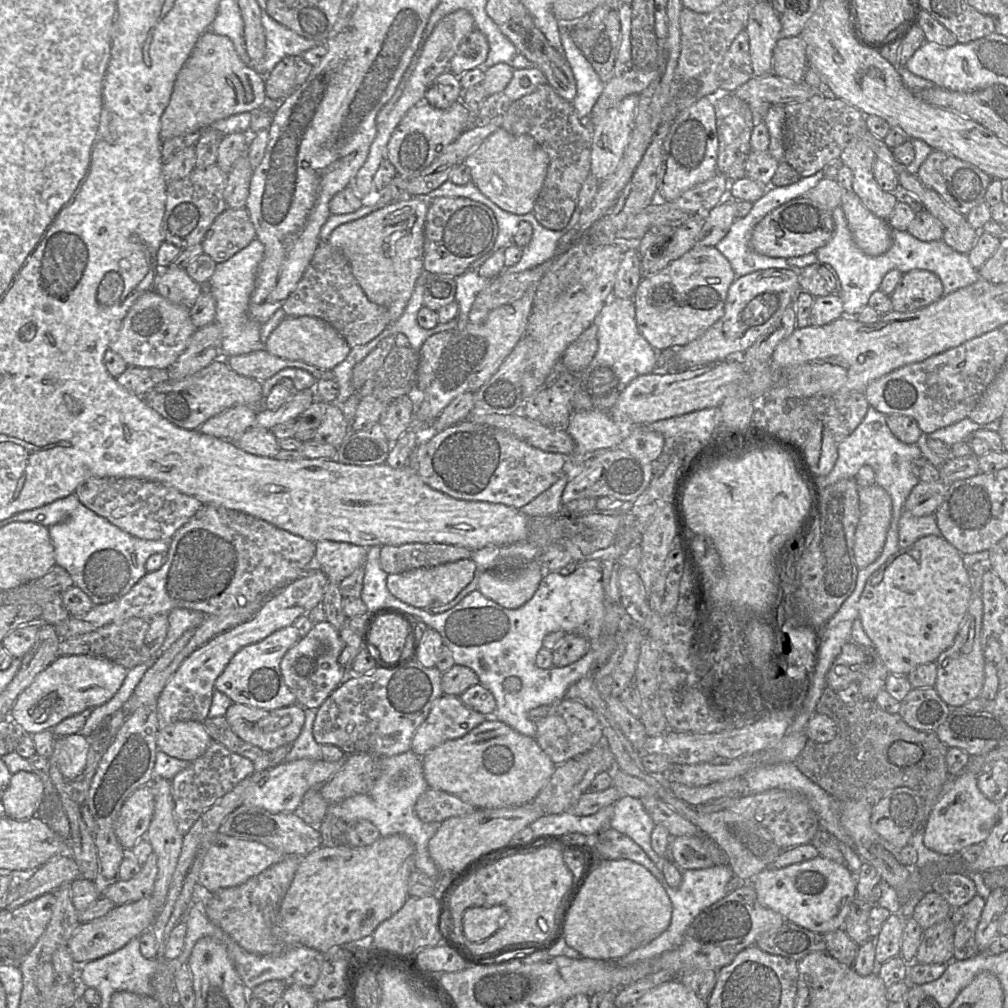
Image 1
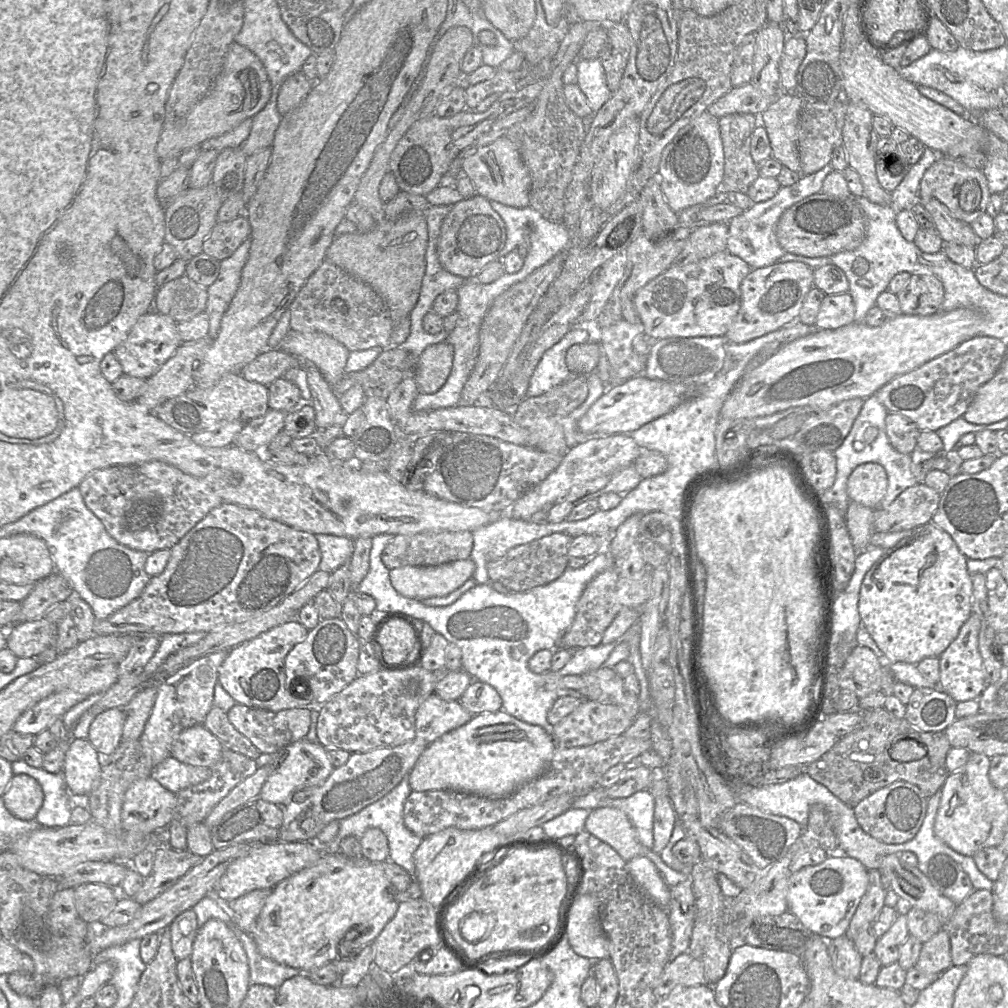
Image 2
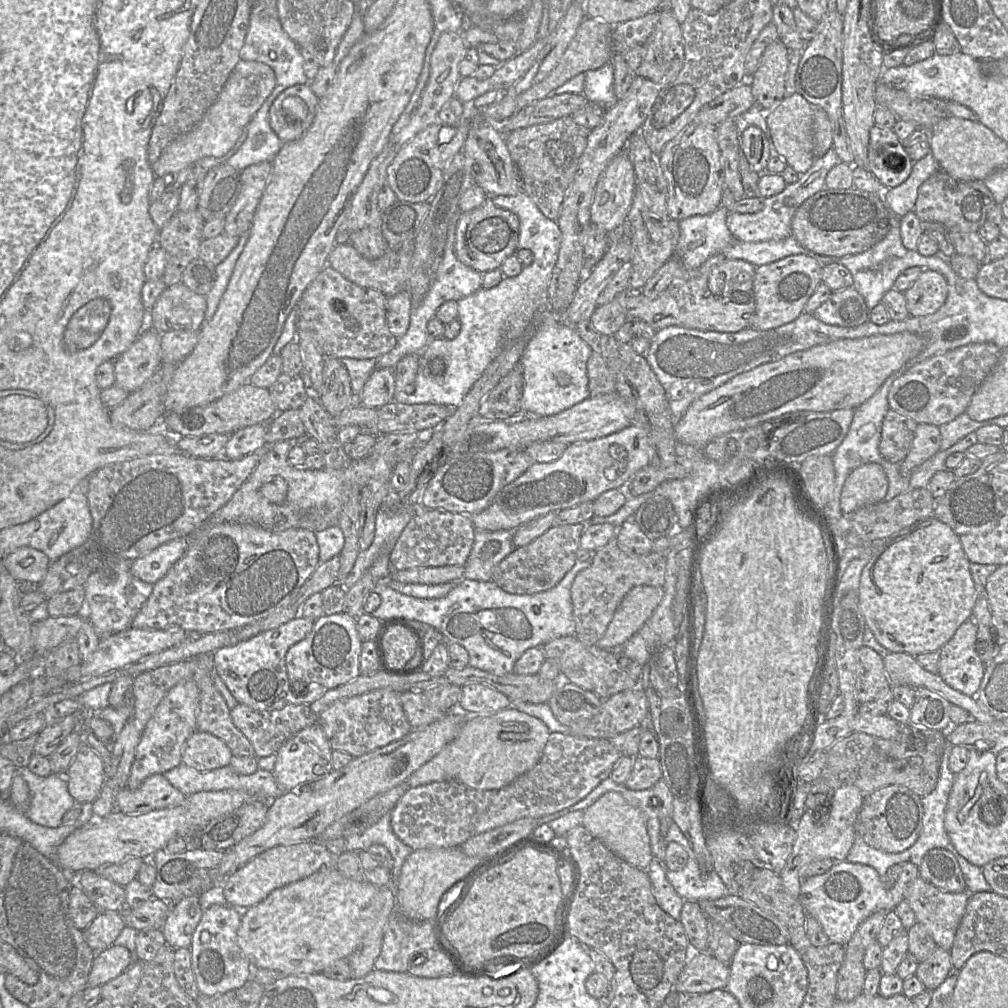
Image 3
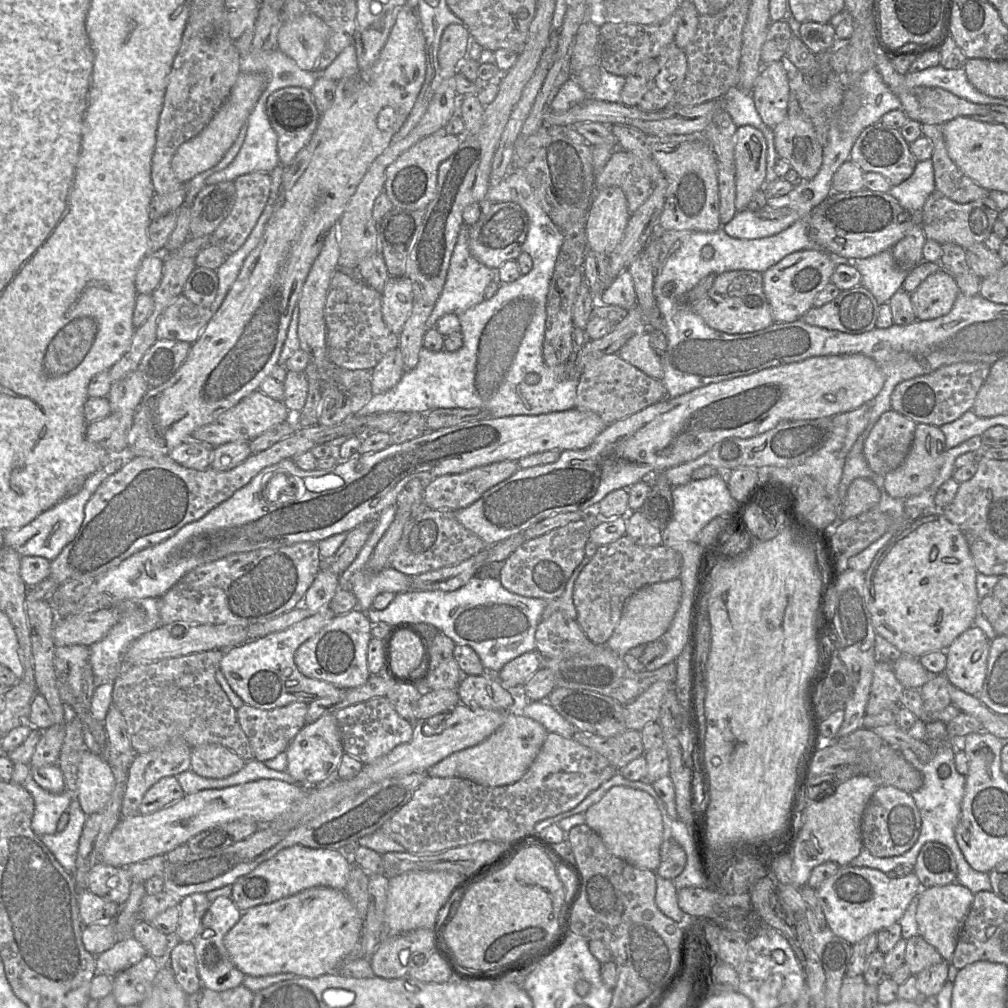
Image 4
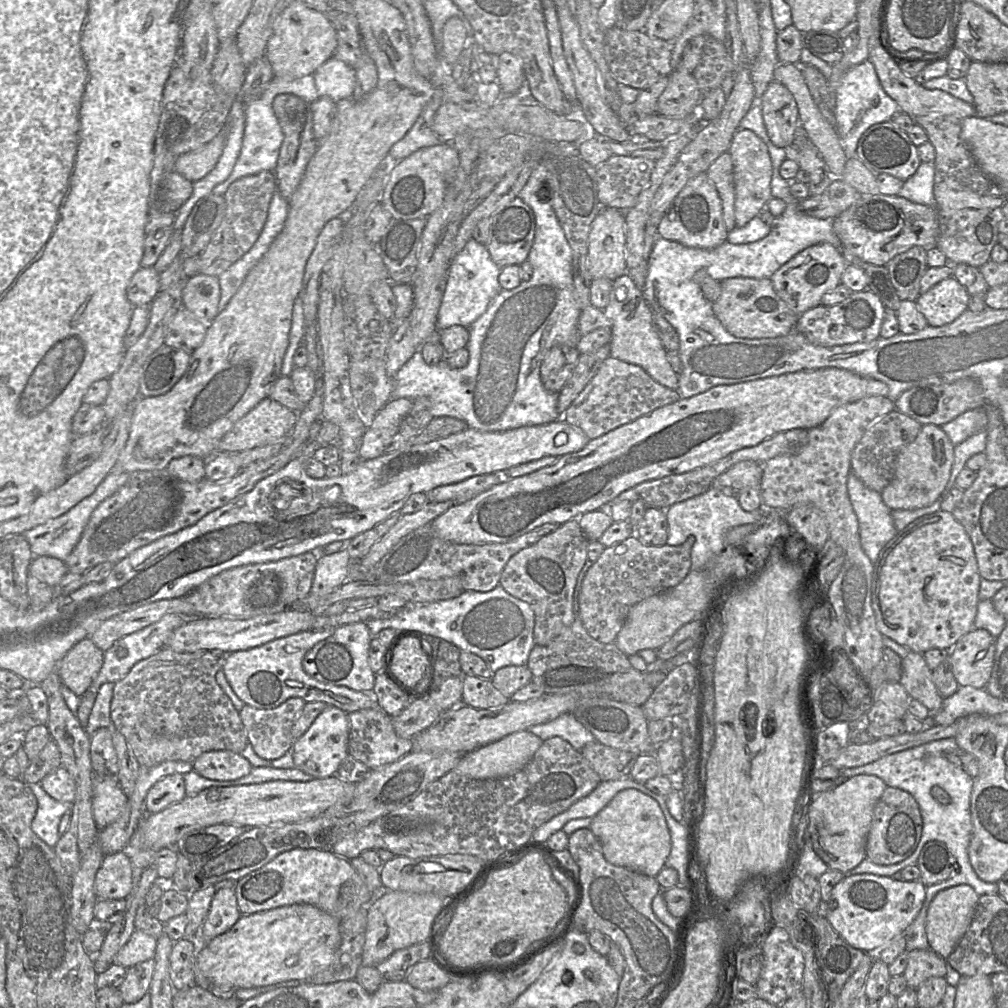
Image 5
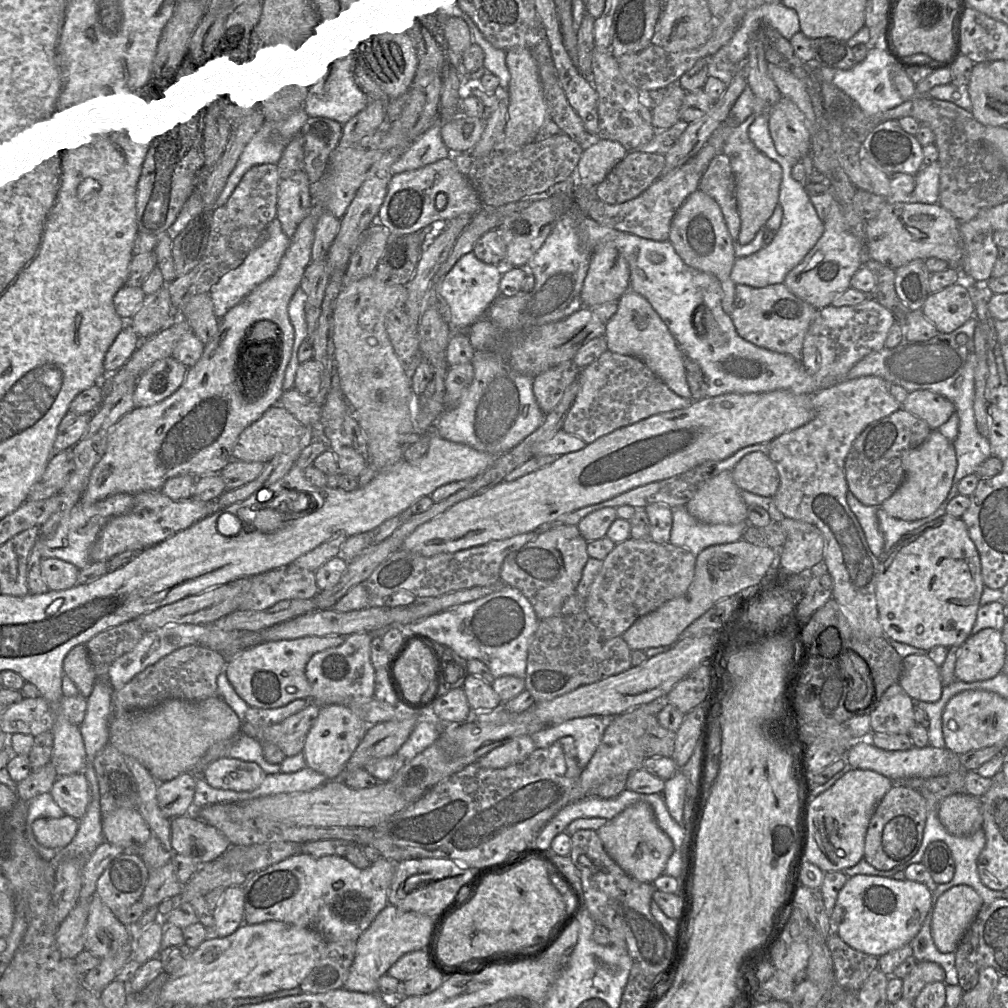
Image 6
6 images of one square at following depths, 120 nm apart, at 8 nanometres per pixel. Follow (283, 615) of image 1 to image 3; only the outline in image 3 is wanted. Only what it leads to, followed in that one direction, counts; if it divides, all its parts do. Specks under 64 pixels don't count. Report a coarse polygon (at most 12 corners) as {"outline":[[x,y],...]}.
{"outline":[[194,681],[166,693],[142,731],[126,787],[182,763],[196,730]]}

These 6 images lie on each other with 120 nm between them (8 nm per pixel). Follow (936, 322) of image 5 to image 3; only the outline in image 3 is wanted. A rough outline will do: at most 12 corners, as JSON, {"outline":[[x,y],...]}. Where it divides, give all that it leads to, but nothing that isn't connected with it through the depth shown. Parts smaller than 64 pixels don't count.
{"outline":[[923,270],[903,294],[910,317],[945,303],[948,284]]}

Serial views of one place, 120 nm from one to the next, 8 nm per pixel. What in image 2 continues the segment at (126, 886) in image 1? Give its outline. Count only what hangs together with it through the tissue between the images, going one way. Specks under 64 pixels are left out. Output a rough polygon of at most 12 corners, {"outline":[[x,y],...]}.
{"outline":[[155,843],[151,874],[131,898],[143,905],[204,857]]}

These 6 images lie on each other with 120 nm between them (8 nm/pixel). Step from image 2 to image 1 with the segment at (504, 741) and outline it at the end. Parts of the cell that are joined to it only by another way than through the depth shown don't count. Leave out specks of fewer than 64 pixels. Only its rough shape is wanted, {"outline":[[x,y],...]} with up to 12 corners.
{"outline":[[493,717],[421,759],[475,808],[531,802],[557,767]]}

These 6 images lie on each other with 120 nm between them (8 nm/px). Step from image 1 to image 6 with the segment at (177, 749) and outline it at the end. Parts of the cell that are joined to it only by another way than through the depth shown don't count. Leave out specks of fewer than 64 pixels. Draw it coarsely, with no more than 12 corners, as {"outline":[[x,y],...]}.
{"outline":[[227,756],[202,773],[210,786],[237,792],[267,775],[255,762]]}

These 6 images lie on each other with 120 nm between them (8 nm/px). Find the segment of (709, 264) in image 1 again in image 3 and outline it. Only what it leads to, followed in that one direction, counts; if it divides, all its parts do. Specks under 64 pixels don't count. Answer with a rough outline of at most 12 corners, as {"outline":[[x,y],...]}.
{"outline":[[725,259],[675,278],[627,320],[739,332],[755,313],[756,267]]}

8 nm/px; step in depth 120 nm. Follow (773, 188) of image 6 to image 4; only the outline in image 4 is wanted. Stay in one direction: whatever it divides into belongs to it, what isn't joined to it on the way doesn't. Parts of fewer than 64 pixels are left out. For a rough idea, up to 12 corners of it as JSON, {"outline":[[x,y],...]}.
{"outline":[[744,125],[734,137],[737,212],[766,184],[767,142]]}

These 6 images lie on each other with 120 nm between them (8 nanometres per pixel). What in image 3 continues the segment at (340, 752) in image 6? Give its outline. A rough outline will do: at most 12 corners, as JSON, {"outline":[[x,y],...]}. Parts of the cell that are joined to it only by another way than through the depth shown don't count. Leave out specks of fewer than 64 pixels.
{"outline":[[313,723],[276,752],[273,770],[285,791],[325,778],[333,749]]}

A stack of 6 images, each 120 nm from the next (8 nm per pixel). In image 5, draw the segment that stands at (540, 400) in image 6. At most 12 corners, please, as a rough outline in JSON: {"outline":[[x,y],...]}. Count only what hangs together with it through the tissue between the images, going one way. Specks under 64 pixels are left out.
{"outline":[[575,347],[551,348],[543,359],[544,387],[560,393],[580,353]]}

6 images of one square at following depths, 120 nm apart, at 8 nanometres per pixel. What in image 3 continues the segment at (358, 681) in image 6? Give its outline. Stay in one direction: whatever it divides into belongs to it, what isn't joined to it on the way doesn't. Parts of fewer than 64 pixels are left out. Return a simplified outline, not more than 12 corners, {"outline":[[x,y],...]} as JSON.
{"outline":[[323,615],[290,647],[293,686],[332,689],[361,674],[356,619]]}

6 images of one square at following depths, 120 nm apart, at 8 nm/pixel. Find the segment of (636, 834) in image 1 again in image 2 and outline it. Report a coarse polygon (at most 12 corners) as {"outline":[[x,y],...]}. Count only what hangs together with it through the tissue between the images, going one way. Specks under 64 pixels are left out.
{"outline":[[648,790],[608,800],[623,811],[639,842],[653,849],[655,798]]}

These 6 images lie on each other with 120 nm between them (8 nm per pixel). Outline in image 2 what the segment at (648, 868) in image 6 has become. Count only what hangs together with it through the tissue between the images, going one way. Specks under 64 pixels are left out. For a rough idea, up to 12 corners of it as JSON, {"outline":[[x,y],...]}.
{"outline":[[612,807],[590,812],[585,830],[625,862],[641,855],[627,815]]}

